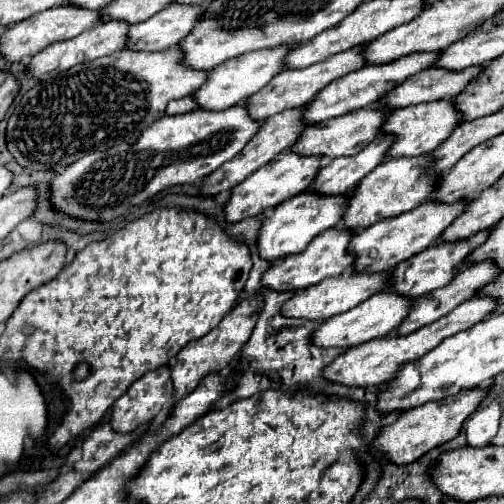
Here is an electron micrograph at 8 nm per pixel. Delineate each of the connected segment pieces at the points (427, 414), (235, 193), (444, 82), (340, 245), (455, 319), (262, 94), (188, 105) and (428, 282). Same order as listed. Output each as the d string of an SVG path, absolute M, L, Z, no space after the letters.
M468 388L460 390L460 394L448 396L438 402L426 402L426 406L416 406L412 410L406 410L394 424L382 428L380 436L376 438L374 452L380 456L388 456L390 462L396 464L408 464L420 458L424 452L430 452L432 448L438 448L446 444L448 440L456 438L462 430L464 420L480 406L480 402L490 394L490 388Z
M286 150L278 154L274 160L258 168L250 178L240 182L238 186L232 188L230 200L226 204L226 220L228 222L238 222L248 216L262 214L266 208L274 208L280 202L308 190L308 186L314 182L322 168L322 158L324 156L304 156L304 154L294 154L292 150Z
M470 66L464 70L448 70L448 68L428 68L412 78L404 80L392 94L380 100L382 106L388 108L404 108L420 102L432 102L440 98L454 98L464 92L464 88L484 70L484 66Z
M330 228L330 230L324 230L322 234L318 234L308 244L306 250L274 262L272 268L264 274L262 286L264 288L276 288L276 290L302 290L302 288L318 284L324 278L338 276L338 274L350 270L354 266L354 262L356 262L352 252L348 254L348 246L350 246L352 238L354 238L354 230L348 230L348 228Z
M476 296L464 304L460 304L456 310L452 310L452 314L446 314L444 318L436 320L434 324L428 324L412 334L400 336L400 334L388 334L384 338L376 338L372 342L364 342L360 346L348 348L336 362L332 362L332 366L328 366L324 370L326 378L332 382L340 382L346 386L366 386L366 388L374 388L380 384L386 384L390 378L394 378L398 374L398 370L406 364L406 362L414 362L420 360L422 356L426 356L430 350L434 350L444 338L454 336L456 332L468 330L470 326L482 322L486 316L490 316L496 310L496 298L490 296Z
M354 46L352 50L346 50L346 52L340 52L340 54L334 54L332 58L324 60L324 62L316 62L312 66L306 66L306 68L296 68L296 70L282 70L280 76L272 78L272 82L268 82L268 86L264 86L264 90L260 90L258 94L254 94L252 98L248 98L246 106L248 106L248 112L252 118L256 120L266 120L282 110L288 110L288 108L300 108L300 106L306 106L324 86L328 86L330 82L350 74L350 72L356 72L360 68L364 68L368 62L364 60L364 46Z
M184 96L184 98L178 98L178 100L172 100L168 102L168 108L166 108L166 114L186 114L186 112L192 112L196 110L198 104L194 100L194 96Z
M480 230L474 236L466 238L466 240L456 240L456 242L438 242L430 248L426 248L424 252L400 262L394 272L392 272L392 286L390 290L404 294L404 296L424 296L430 294L432 290L438 290L442 286L446 286L450 282L450 278L454 278L456 272L460 272L460 264L464 264L464 260L470 256L472 250L476 250L482 242L486 242L486 238L490 236L490 230Z

